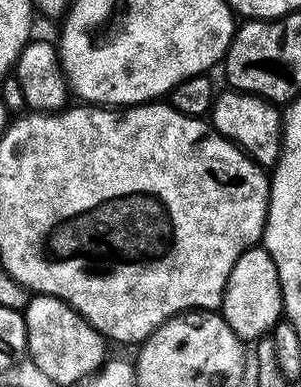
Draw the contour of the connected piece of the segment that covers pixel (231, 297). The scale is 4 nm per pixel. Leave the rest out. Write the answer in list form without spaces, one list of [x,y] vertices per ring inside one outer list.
[[[255,246],[239,257],[235,269],[231,269],[219,311],[225,323],[242,341],[260,341],[278,330],[277,322],[282,322],[285,314],[285,298],[279,269],[275,269],[275,261],[271,261],[271,253],[267,253],[264,246]]]

